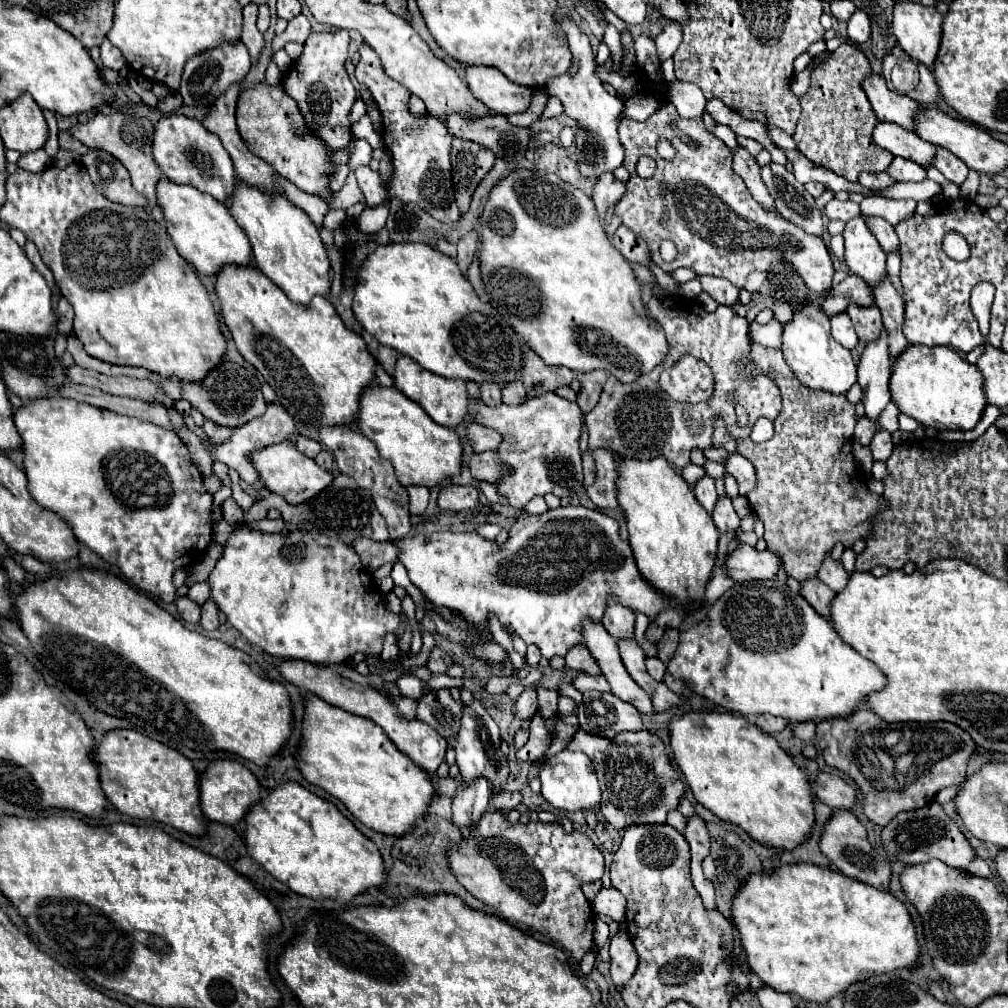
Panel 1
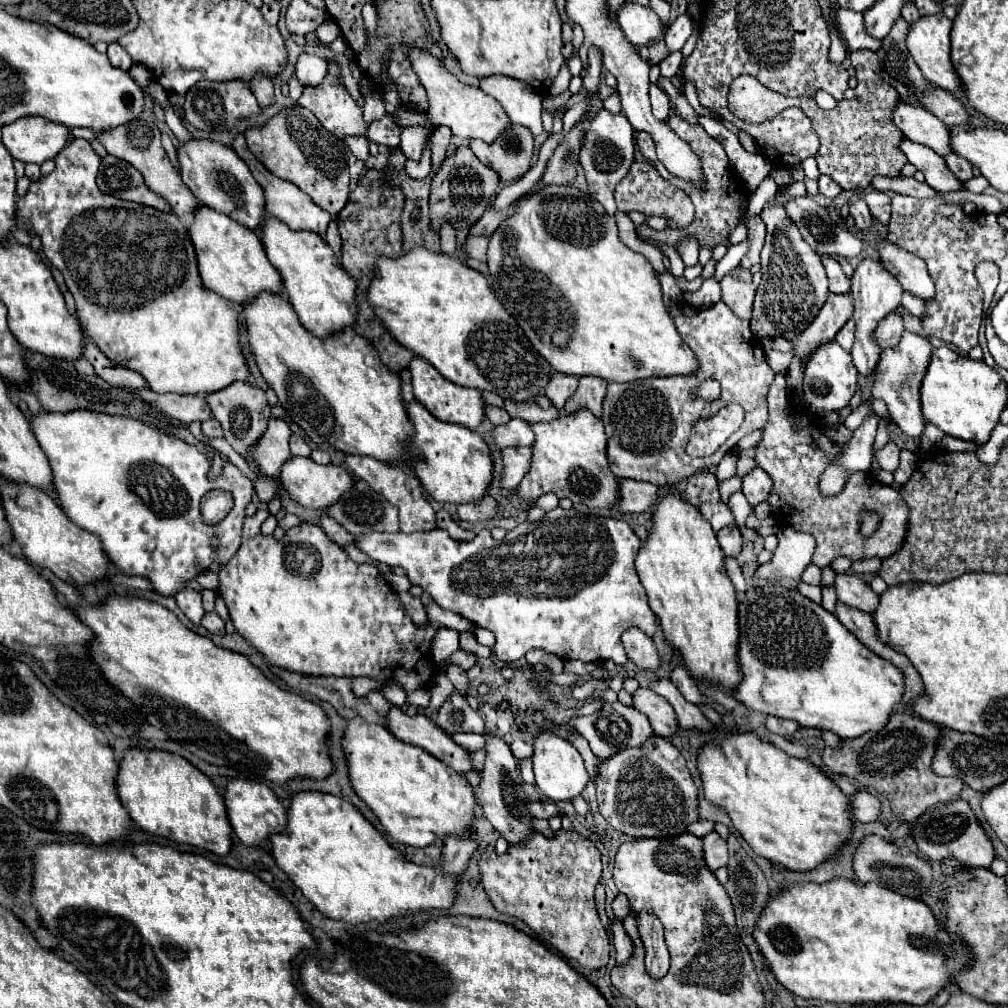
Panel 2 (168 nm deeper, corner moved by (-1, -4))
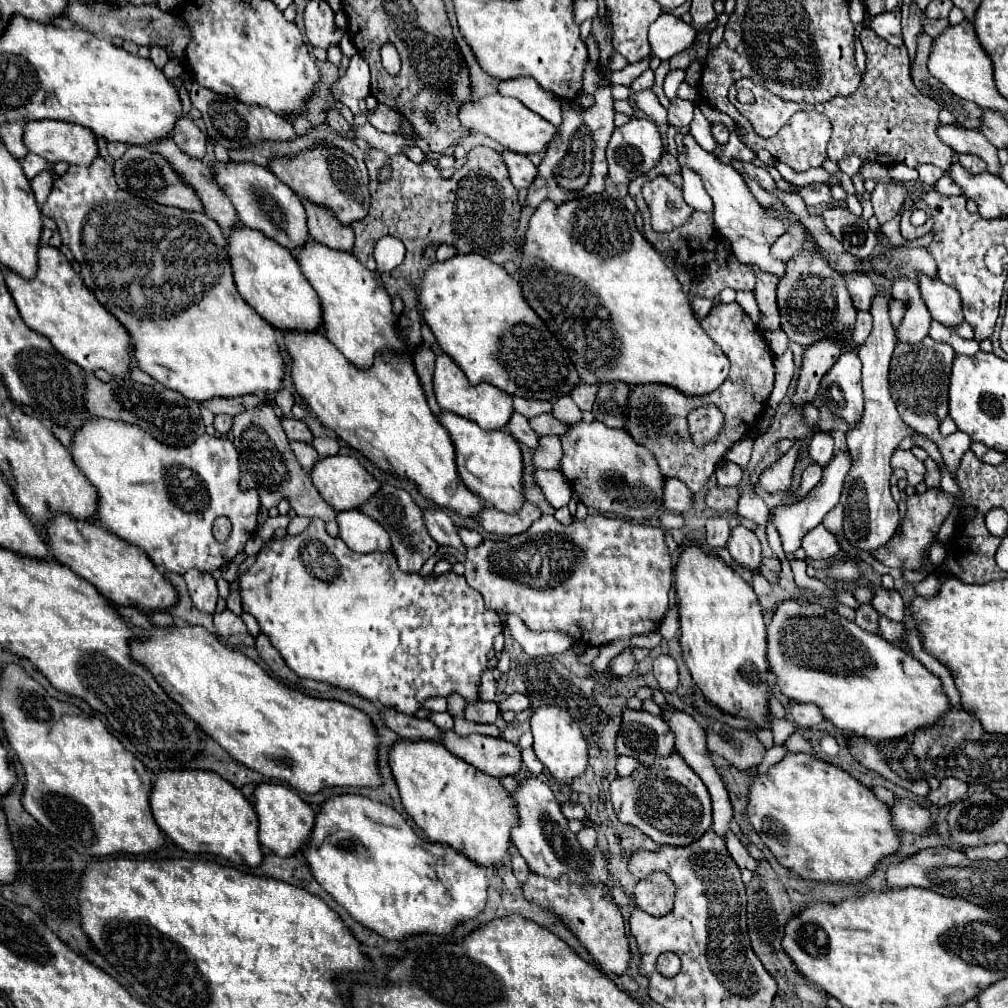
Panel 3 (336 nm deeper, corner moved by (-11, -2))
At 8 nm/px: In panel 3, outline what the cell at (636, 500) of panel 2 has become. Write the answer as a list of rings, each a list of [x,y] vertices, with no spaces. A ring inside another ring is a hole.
[[[677,478],[663,480],[663,506],[671,512],[685,512],[691,508],[691,492]]]

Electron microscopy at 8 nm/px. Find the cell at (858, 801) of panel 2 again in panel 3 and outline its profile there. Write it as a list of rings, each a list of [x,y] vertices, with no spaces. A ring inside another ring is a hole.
[[[909,798],[895,800],[895,804],[889,806],[889,812],[891,812],[891,820],[897,830],[925,834],[925,832],[929,832],[931,824],[933,824],[929,810],[925,810],[921,804],[913,802]]]

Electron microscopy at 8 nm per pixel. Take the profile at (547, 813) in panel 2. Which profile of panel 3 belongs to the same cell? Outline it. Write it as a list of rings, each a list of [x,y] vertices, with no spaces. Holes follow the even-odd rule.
[[[565,802],[561,804],[561,812],[567,820],[585,820],[585,810],[581,804],[573,804],[573,802]]]

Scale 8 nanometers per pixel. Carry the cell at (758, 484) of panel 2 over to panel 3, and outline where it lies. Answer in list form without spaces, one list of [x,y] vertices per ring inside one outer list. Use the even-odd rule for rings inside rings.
[[[796,438],[791,450],[777,462],[773,462],[771,466],[767,466],[761,474],[759,474],[759,486],[769,492],[787,492],[791,488],[791,476],[797,460],[797,452],[802,446],[803,439]]]

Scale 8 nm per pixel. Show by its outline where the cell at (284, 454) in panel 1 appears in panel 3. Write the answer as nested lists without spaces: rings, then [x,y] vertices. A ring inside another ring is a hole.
[[[341,454],[317,460],[311,470],[311,480],[313,480],[315,488],[319,490],[319,494],[323,496],[323,500],[339,512],[357,508],[359,504],[369,500],[381,486],[353,456],[341,456]]]

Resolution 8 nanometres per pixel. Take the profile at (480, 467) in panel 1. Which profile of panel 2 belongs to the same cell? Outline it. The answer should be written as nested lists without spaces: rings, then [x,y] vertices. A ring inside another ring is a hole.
[[[509,446],[503,450],[503,488],[517,488],[523,476],[531,468],[531,448],[519,448],[519,446]]]

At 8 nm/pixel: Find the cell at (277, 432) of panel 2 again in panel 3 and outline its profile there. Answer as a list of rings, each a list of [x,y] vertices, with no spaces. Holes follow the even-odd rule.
[[[291,442],[291,450],[293,450],[295,458],[299,460],[299,464],[301,464],[307,472],[311,472],[313,464],[319,460],[315,448],[313,448],[311,444],[305,444],[305,442],[301,442],[301,444],[299,444],[299,442]]]

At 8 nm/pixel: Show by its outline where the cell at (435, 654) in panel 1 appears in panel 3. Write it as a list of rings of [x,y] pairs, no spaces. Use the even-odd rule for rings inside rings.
[[[485,670],[481,674],[481,682],[479,682],[479,700],[483,700],[483,702],[493,700],[495,698],[495,688],[497,688],[497,684],[495,684],[495,678],[493,678],[491,670]]]

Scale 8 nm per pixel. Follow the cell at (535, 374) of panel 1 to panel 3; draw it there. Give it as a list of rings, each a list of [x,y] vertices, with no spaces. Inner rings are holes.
[[[577,384],[575,390],[571,390],[571,398],[573,402],[581,408],[581,410],[591,410],[593,402],[595,402],[595,396],[597,396],[597,390],[599,390],[599,384]]]

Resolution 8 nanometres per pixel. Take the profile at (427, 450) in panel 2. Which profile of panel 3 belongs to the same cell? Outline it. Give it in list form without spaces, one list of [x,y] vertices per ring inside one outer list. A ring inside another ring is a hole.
[[[441,412],[437,420],[453,440],[457,454],[457,472],[465,488],[479,496],[485,506],[497,508],[507,514],[517,512],[525,498],[521,494],[521,450],[513,436],[507,430],[481,430],[473,420],[461,418],[451,412]]]

